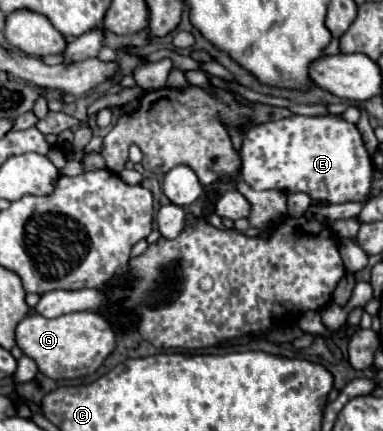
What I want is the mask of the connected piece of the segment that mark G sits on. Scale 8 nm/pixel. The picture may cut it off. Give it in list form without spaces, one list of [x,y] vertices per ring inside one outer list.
[[[74,312],[74,314],[64,314],[58,318],[42,318],[42,316],[26,316],[18,326],[16,326],[16,346],[36,362],[38,370],[54,380],[60,378],[80,378],[88,376],[98,370],[98,366],[104,362],[104,358],[114,350],[114,332],[110,324],[96,312]]]

